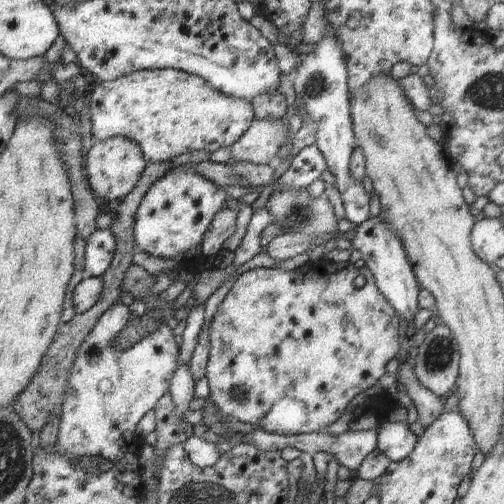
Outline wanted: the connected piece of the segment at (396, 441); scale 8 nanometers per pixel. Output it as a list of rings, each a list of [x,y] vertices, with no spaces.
[[[384,422],[377,428],[377,448],[391,461],[402,462],[413,456],[419,439],[410,431],[408,423]]]

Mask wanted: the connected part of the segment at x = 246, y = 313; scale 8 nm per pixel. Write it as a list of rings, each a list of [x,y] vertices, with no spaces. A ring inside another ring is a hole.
[[[323,258],[296,267],[293,270],[278,269],[276,266],[268,268],[250,269],[236,276],[232,288],[223,298],[210,326],[210,352],[205,368],[205,377],[208,381],[209,400],[220,410],[222,415],[240,420],[246,424],[252,424],[256,429],[262,429],[269,433],[279,435],[298,435],[320,432],[320,429],[328,429],[330,424],[338,420],[345,412],[348,404],[358,394],[371,388],[386,372],[386,366],[390,360],[398,358],[400,350],[400,320],[394,307],[376,286],[370,269],[366,266],[356,268],[351,262],[332,262]],[[362,275],[366,283],[357,288],[354,280]]]

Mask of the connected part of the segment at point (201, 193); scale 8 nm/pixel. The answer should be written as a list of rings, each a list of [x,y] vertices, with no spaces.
[[[192,165],[171,168],[168,174],[152,183],[137,208],[134,221],[137,249],[168,260],[177,259],[180,254],[184,255],[190,250],[200,251],[210,222],[220,210],[227,208],[226,202],[230,199],[224,188],[196,174]]]

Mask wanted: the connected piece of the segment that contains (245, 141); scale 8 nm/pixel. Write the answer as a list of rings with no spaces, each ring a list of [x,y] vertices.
[[[255,119],[250,128],[230,147],[236,162],[273,165],[276,154],[287,142],[289,124],[286,119]]]

